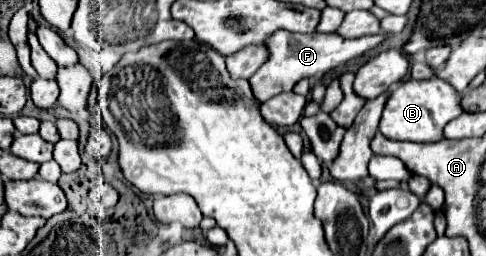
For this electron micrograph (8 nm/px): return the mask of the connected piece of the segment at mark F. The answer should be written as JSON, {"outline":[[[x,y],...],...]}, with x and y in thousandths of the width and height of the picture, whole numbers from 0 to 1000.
{"outline":[[[564,121],[547,152],[547,184],[556,199],[551,238],[514,301],[519,363],[523,379],[543,402],[556,379],[601,355],[601,340],[626,309],[626,301],[658,301],[675,285],[679,270],[695,270],[741,223],[745,207],[770,191],[782,176],[790,137],[761,137],[741,152],[700,152],[695,137],[671,137],[671,129],[597,129],[597,121]]]}

